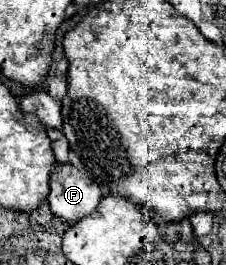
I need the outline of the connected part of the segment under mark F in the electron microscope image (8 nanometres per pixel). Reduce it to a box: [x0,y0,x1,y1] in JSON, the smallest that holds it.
[48,163,102,225]

